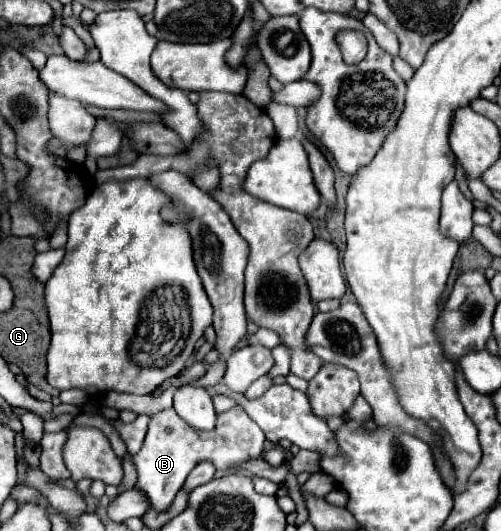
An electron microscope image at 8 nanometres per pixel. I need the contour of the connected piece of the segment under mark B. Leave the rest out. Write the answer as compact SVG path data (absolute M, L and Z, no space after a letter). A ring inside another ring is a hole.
M241 406L231 408L217 416L217 426L211 432L201 432L189 428L173 408L161 410L155 416L151 416L149 430L143 442L143 448L139 454L135 454L131 460L137 468L137 488L145 494L149 494L151 506L157 512L169 510L177 490L185 484L187 474L201 462L211 460L217 470L227 470L235 464L241 464L251 458L259 458L265 448L265 434L261 428L245 414Z

